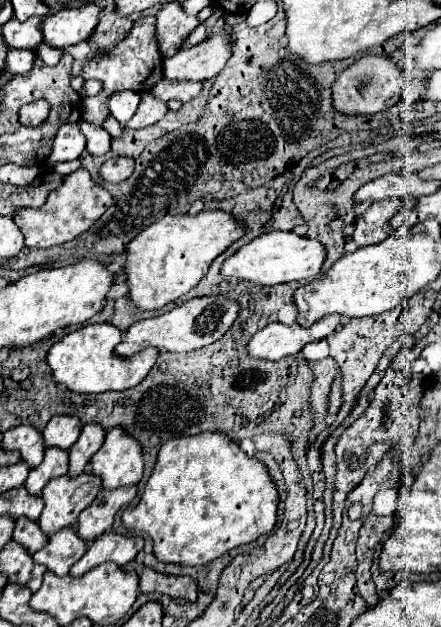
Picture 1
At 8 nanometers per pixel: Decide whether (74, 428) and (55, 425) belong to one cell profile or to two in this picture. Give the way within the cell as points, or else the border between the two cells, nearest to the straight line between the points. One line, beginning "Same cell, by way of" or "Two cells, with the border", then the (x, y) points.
Same cell, by way of (62, 428)

